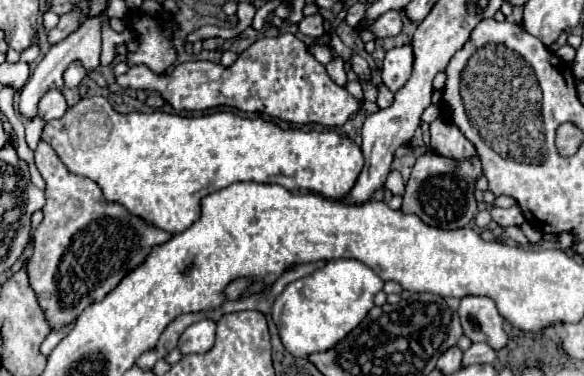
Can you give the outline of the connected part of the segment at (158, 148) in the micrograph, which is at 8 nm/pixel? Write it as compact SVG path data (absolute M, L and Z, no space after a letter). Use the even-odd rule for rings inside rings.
M88 97L88 99L82 99L78 105L74 105L72 109L68 109L64 113L64 117L60 119L54 119L50 123L44 125L44 131L42 131L42 137L44 141L48 141L54 151L58 153L58 157L62 159L62 163L76 175L82 175L82 177L90 177L92 181L98 181L98 185L102 187L104 191L104 197L108 201L116 201L120 205L124 205L130 213L146 219L148 223L164 229L164 231L170 231L170 233L182 233L186 231L192 223L196 223L200 219L200 201L202 197L210 195L212 191L220 191L232 183L238 183L238 181L256 181L256 183L276 183L276 185L282 185L284 189L288 191L314 191L314 193L320 193L324 197L330 197L330 199L340 199L340 197L346 197L348 191L354 187L360 171L362 171L362 151L360 147L346 135L340 135L336 131L302 131L302 129L282 129L278 127L274 121L270 119L262 119L262 117L240 117L240 115L234 115L230 111L218 111L218 113L210 113L210 115L200 115L200 117L180 117L180 115L172 115L172 113L160 113L160 111L154 111L150 115L146 113L128 113L128 115L120 115L116 113L108 99L104 97ZM328 141L342 141L334 147L328 147Z

